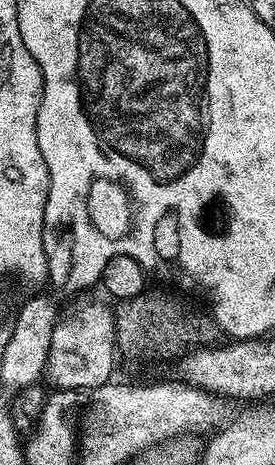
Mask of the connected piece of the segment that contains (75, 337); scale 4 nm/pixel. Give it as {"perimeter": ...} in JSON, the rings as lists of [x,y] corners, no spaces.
{"perimeter":[[[93,315],[89,319],[71,319],[58,322],[51,333],[51,349],[48,351],[48,363],[45,366],[46,380],[50,380],[56,390],[89,390],[102,387],[112,380],[113,367],[117,354],[116,335],[110,318]]]}

